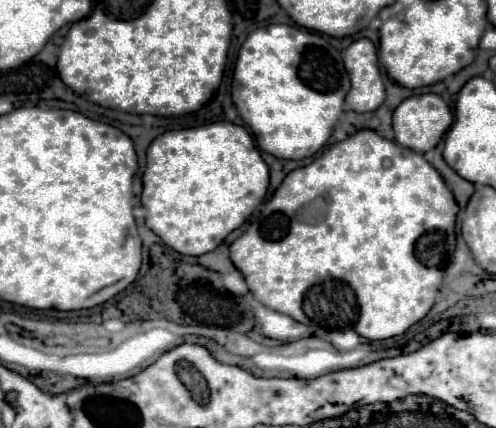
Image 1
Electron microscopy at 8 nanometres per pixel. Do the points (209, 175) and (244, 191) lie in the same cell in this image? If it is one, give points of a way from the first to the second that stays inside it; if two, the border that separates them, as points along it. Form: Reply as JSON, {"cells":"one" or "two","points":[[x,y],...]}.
{"cells":"one","points":[[234,196]]}

